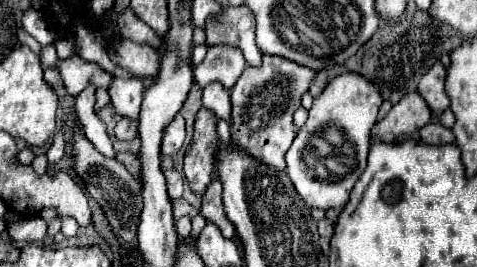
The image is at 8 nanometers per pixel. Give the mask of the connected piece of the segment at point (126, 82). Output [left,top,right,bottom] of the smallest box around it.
[109,77,143,119]

